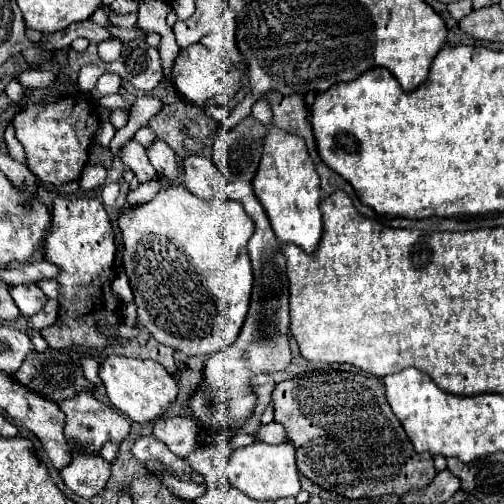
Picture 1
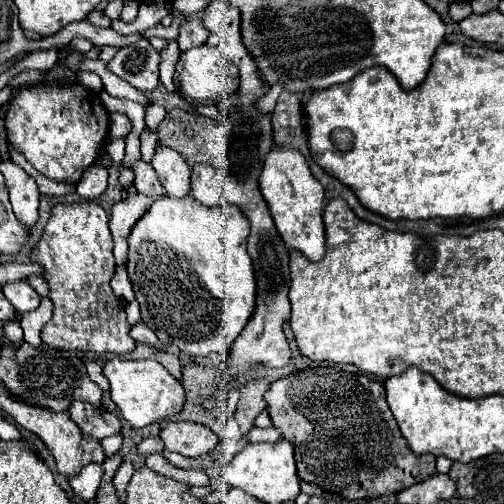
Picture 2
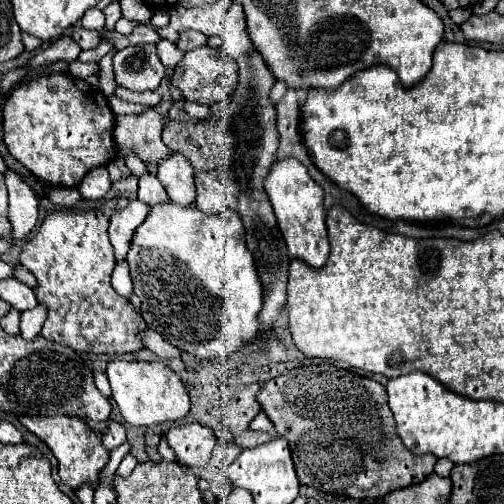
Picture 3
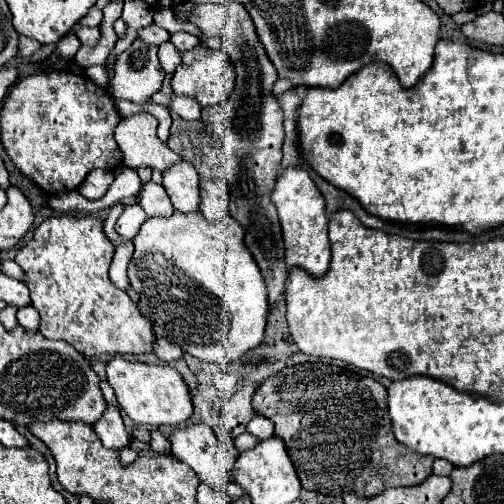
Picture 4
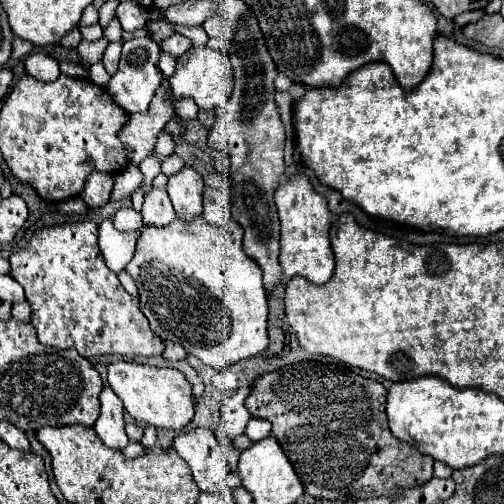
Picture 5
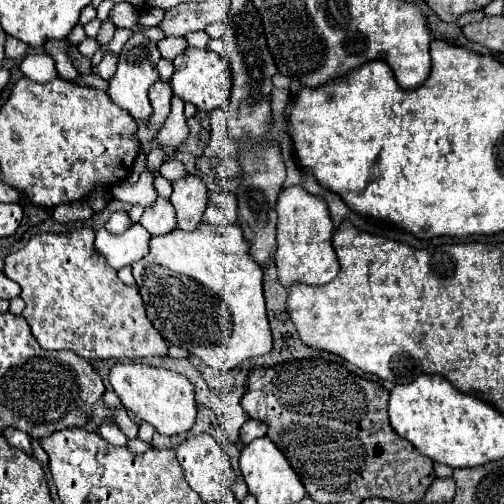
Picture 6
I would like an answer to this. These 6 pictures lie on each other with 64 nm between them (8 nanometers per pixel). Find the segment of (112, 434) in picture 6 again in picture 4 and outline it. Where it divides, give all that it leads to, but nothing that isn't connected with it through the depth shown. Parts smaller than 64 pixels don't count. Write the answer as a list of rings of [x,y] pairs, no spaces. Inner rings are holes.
[[[102,382],[100,388],[102,388],[102,394],[104,394],[104,400],[106,400],[108,406],[106,406],[106,412],[102,414],[104,418],[94,424],[94,430],[96,430],[100,442],[106,448],[120,450],[120,448],[130,444],[130,436],[124,428],[124,422],[122,422],[122,416],[120,416],[120,408],[118,408],[116,396],[112,392],[112,386],[108,382]]]

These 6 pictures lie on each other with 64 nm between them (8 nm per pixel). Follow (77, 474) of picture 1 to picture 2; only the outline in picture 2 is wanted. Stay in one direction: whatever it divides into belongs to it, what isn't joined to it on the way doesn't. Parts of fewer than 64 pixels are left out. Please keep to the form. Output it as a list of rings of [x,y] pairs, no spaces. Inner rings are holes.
[[[88,464],[86,468],[80,470],[78,476],[70,480],[70,486],[84,502],[90,502],[100,486],[100,480],[102,480],[102,464]]]

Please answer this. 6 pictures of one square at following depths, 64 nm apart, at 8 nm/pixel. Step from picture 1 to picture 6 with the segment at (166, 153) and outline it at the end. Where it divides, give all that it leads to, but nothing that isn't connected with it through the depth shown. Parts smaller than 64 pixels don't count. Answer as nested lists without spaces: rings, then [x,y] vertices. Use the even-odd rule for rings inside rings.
[[[188,176],[184,180],[172,182],[172,188],[174,192],[170,196],[170,202],[176,210],[178,228],[186,232],[196,230],[208,204],[208,190],[204,182],[196,176]]]

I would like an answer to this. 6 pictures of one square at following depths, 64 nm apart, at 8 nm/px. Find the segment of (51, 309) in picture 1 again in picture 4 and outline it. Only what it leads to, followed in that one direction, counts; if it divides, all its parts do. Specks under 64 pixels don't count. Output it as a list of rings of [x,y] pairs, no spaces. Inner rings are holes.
[[[32,306],[18,308],[16,318],[18,318],[18,324],[20,324],[20,326],[24,326],[26,330],[38,330],[38,324],[40,324],[40,314],[36,312],[36,308],[32,308]]]

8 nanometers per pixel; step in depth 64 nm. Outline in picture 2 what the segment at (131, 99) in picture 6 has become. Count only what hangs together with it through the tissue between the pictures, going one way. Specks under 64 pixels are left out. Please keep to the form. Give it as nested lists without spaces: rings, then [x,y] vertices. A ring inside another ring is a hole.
[[[142,40],[132,46],[120,48],[112,62],[108,62],[108,70],[134,88],[152,92],[158,86],[158,64],[160,54],[148,40]]]

